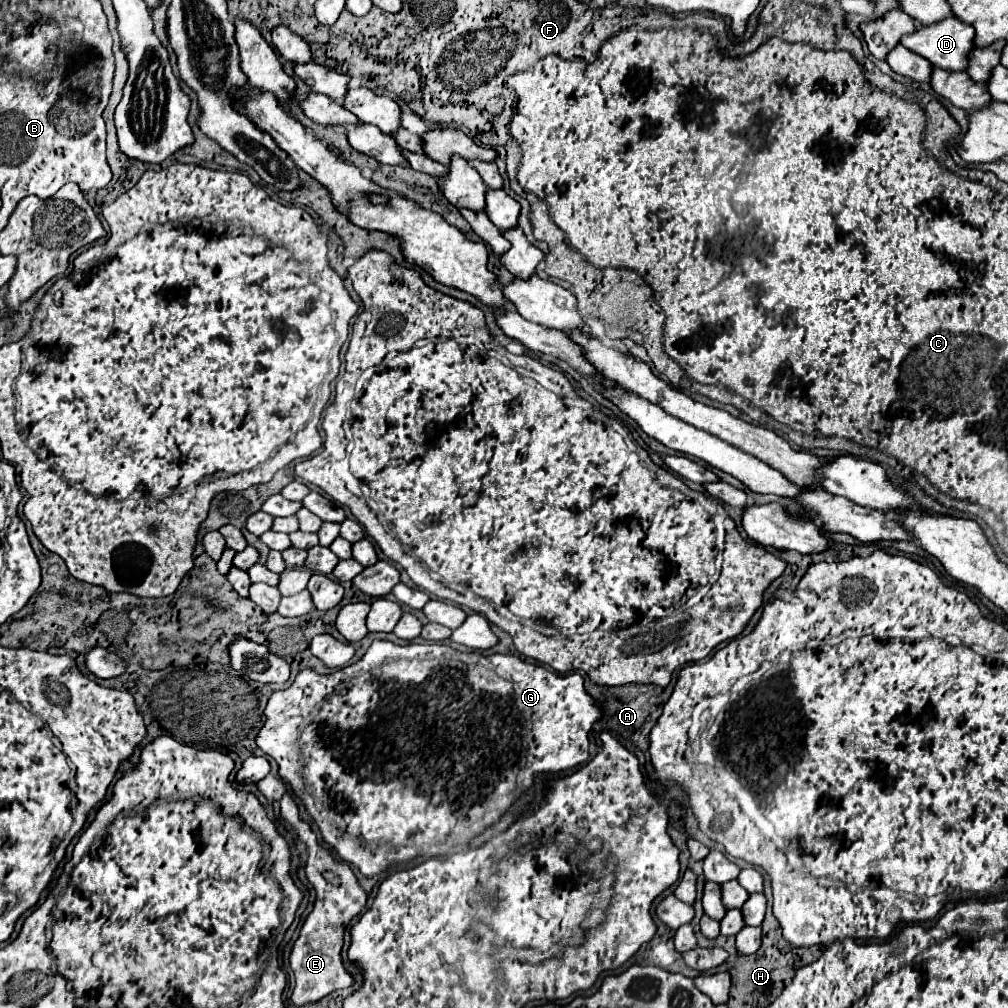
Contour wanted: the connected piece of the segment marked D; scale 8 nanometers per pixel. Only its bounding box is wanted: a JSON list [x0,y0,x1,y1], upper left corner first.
[900,17,974,71]

